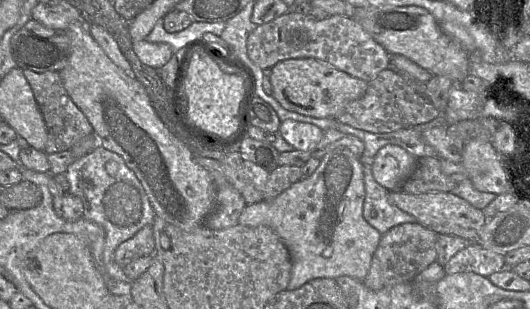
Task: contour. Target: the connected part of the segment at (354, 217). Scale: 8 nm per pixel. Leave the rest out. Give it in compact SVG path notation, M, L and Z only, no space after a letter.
M338 147L323 156L311 176L272 200L246 205L238 223L269 227L284 242L292 262L288 290L317 278L350 276L363 281L382 236L364 219L364 200L364 161L348 148Z

